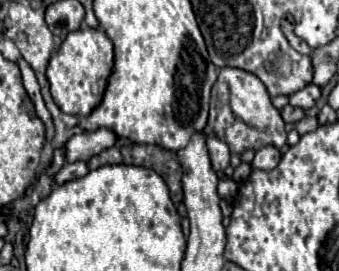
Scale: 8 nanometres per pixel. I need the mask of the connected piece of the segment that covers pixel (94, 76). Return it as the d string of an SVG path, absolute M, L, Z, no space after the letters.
M86 27L68 33L60 49L52 55L46 71L50 81L50 93L56 105L70 115L90 115L102 103L112 69L114 69L112 41L106 37L104 31Z

